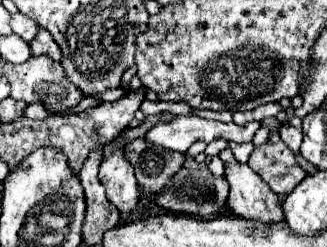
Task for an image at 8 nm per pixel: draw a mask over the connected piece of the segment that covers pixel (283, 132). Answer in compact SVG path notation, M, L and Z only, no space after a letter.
M291 125L283 126L279 129L279 134L286 145L293 151L294 154L299 153L300 146L303 140L302 129L295 128Z

